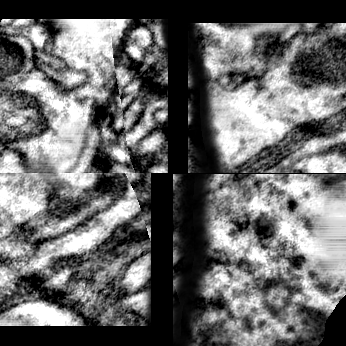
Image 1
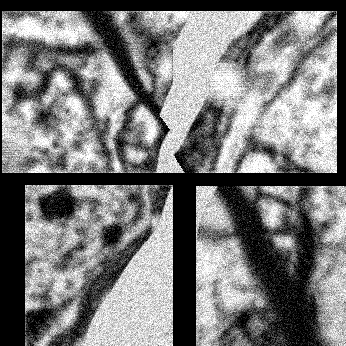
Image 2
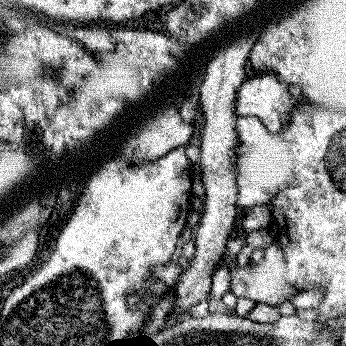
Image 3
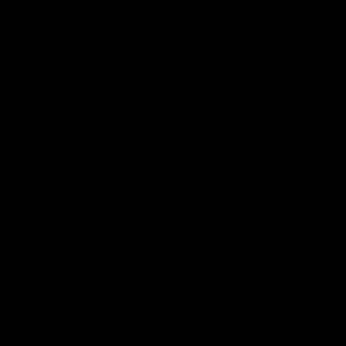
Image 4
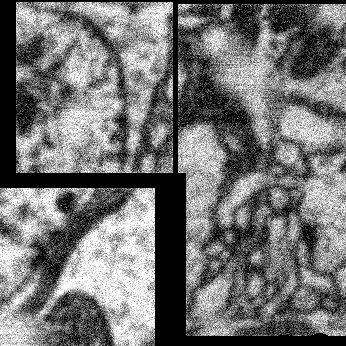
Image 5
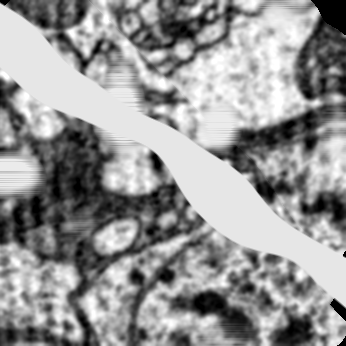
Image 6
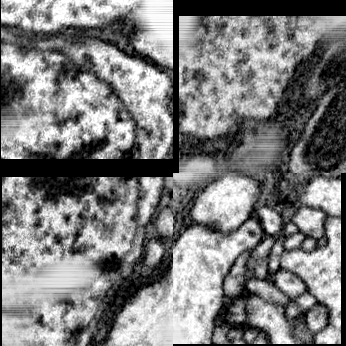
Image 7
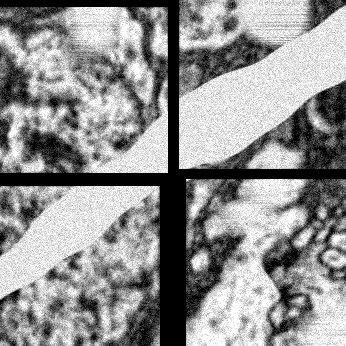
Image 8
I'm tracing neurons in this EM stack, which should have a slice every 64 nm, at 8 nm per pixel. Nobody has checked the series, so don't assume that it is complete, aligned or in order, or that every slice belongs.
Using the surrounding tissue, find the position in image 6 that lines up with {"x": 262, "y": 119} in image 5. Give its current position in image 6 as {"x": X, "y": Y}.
{"x": 71, "y": 152}

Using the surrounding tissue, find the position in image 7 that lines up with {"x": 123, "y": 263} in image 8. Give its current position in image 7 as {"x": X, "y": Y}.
{"x": 97, "y": 246}

